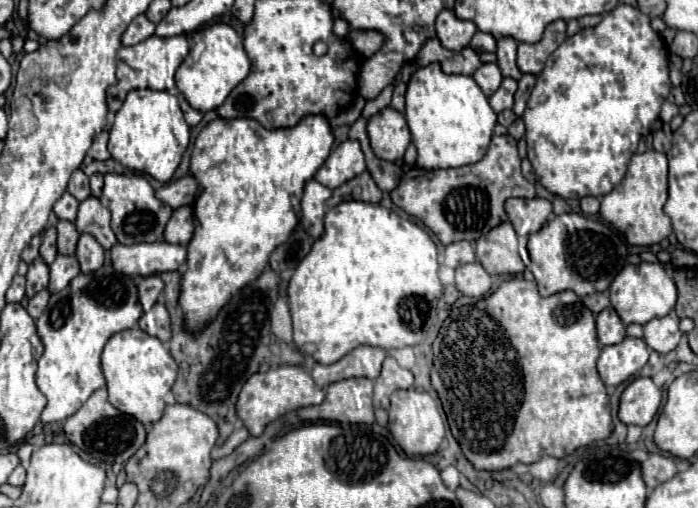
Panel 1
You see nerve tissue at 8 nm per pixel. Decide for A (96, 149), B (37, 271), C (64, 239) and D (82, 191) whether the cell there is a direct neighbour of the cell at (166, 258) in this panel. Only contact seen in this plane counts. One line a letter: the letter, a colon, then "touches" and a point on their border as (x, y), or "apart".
A: apart
B: apart
C: apart
D: apart

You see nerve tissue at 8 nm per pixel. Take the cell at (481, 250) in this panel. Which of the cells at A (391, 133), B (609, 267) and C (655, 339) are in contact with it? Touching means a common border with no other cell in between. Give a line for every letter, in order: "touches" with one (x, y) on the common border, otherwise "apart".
A: apart
B: touches (528, 254)
C: apart

